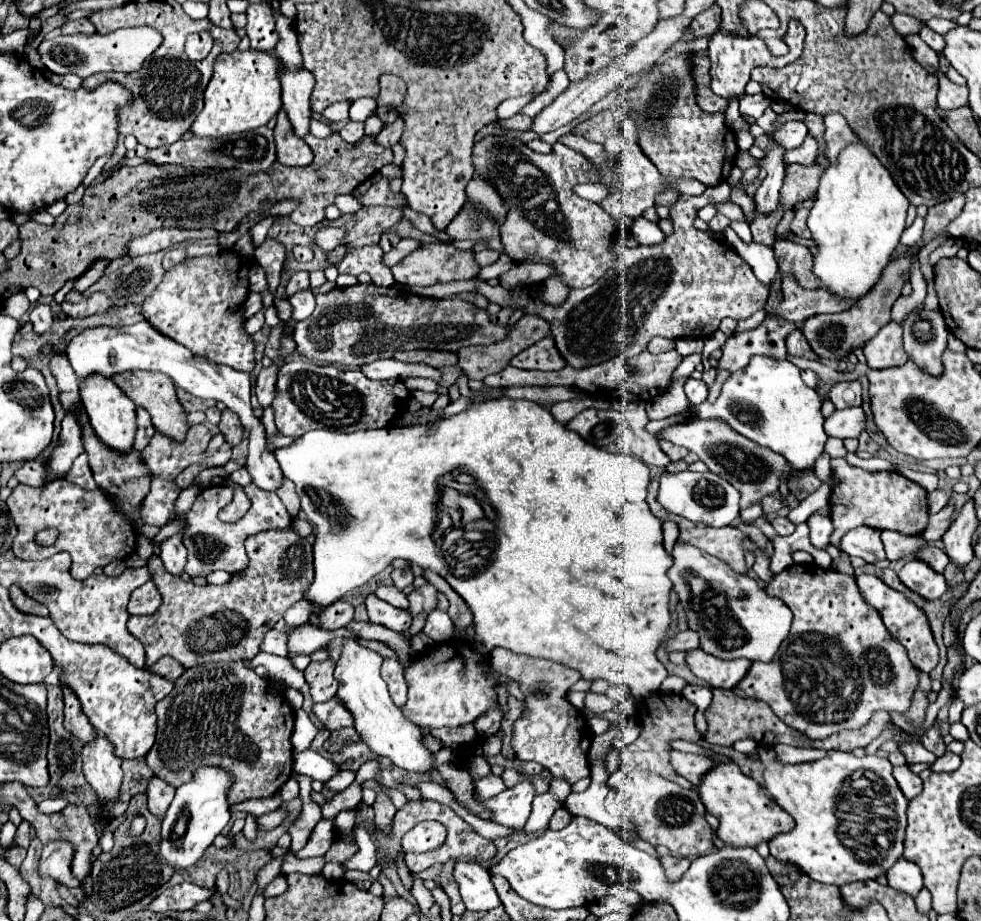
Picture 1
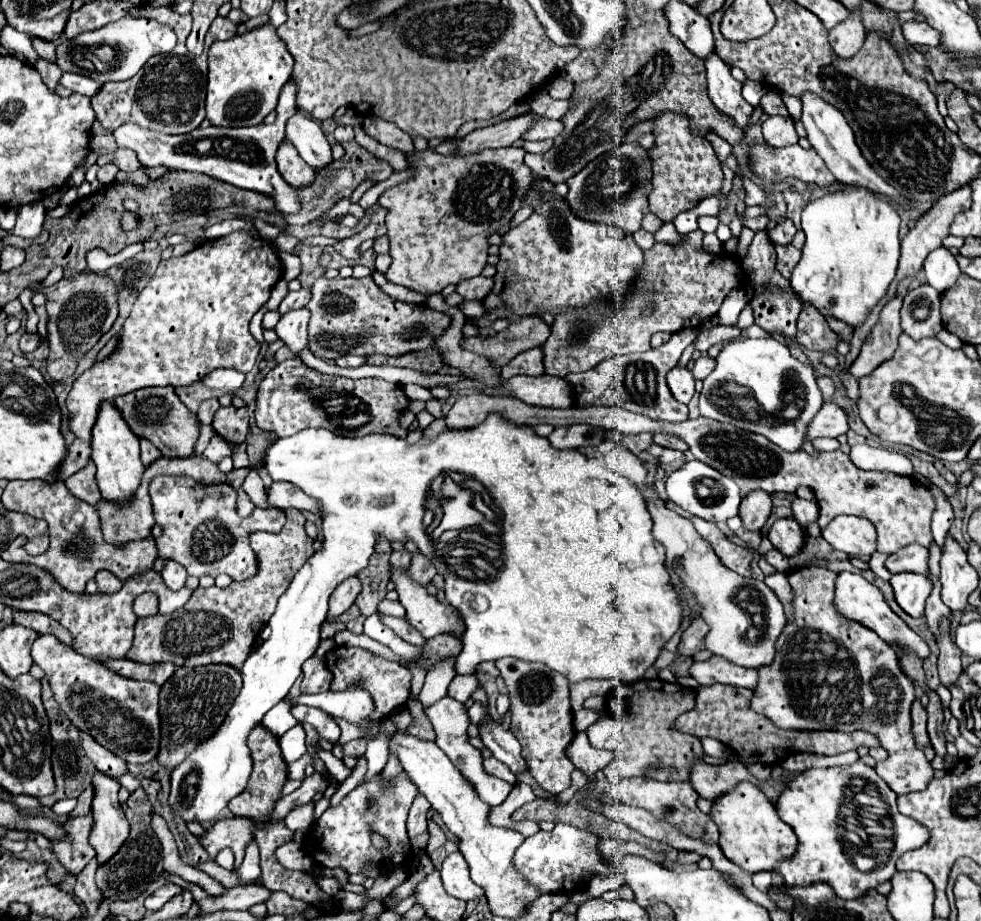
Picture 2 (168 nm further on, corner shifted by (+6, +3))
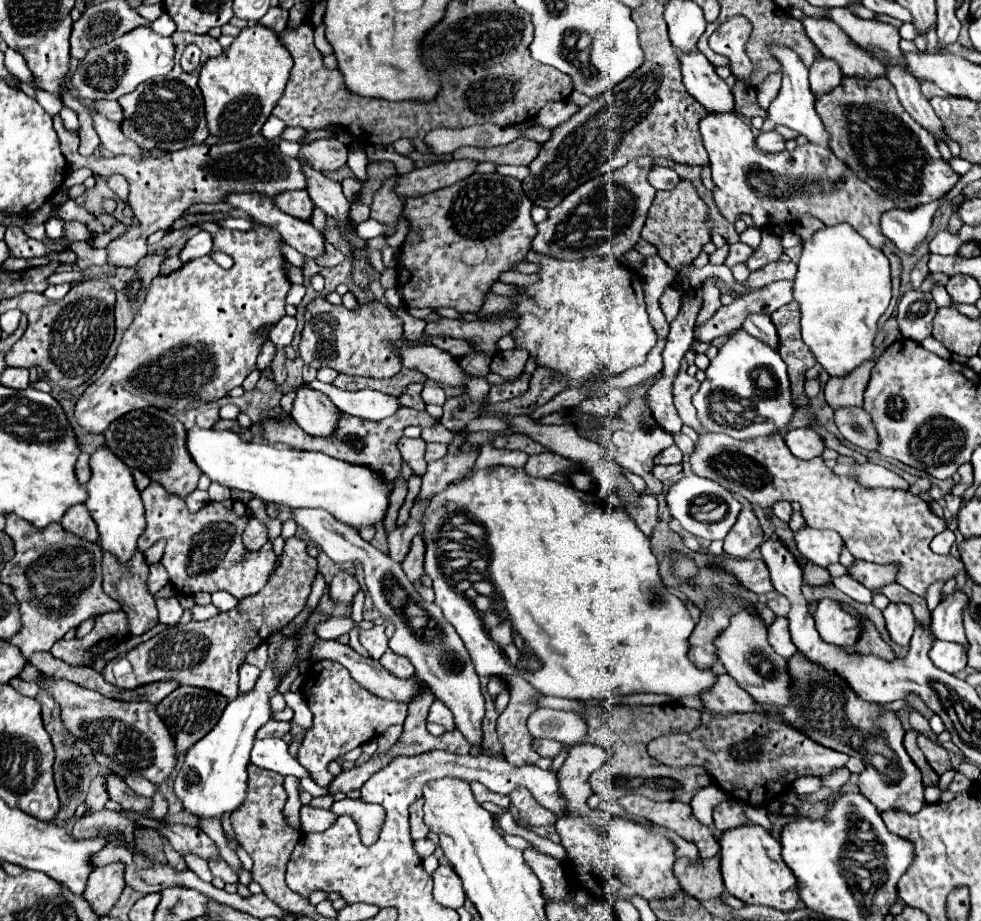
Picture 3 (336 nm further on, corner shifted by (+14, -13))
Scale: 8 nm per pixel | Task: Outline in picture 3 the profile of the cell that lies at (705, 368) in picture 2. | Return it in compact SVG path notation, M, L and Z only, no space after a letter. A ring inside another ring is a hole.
M680 370L674 378L674 384L672 384L672 394L674 394L674 406L682 418L684 424L688 424L690 428L696 430L696 434L704 434L704 428L702 424L698 422L698 416L696 416L696 408L692 406L692 396L694 392L700 388L698 380L688 376L684 370Z

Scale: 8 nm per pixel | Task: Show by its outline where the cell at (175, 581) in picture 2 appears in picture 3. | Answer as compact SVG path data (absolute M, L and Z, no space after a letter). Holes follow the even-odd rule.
M168 598L168 600L156 600L158 612L160 612L160 622L166 626L176 626L184 614L184 608L180 606L180 602L176 598Z

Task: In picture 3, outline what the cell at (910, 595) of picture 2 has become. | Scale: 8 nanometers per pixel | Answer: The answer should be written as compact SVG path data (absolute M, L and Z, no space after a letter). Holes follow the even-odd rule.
M890 604L884 610L884 620L890 638L900 646L908 646L912 632L916 628L916 618L912 610L906 608L906 604Z

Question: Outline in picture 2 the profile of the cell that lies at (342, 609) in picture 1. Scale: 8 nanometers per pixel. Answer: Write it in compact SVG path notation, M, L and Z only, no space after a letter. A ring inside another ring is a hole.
M350 578L344 580L330 596L330 610L328 616L336 618L340 614L344 614L356 600L356 596L360 594L360 580L358 578Z

